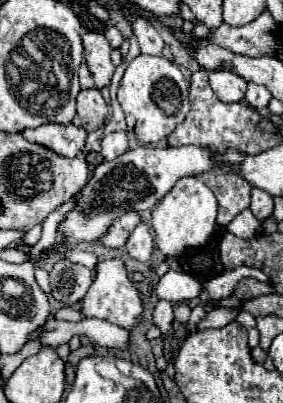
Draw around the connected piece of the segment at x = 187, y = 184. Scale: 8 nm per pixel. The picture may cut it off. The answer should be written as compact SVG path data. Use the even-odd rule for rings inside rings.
M182 177L172 191L152 209L152 229L156 247L166 257L180 257L184 251L202 247L216 229L218 201L214 193L196 177Z

